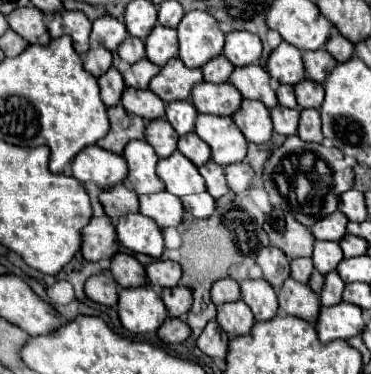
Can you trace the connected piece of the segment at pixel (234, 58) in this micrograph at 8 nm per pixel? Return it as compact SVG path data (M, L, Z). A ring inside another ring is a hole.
M232 31L232 33L226 33L226 43L222 53L232 65L244 67L260 59L262 43L260 43L260 37L250 31Z

